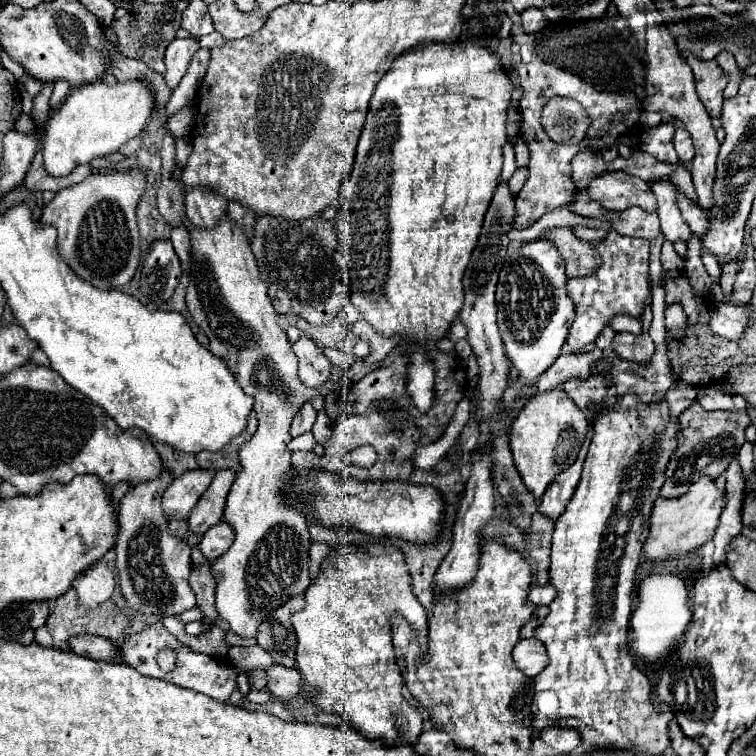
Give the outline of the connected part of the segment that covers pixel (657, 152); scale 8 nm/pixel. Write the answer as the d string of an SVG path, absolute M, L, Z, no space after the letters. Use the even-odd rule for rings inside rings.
M666 122L656 128L646 128L640 134L640 150L648 152L650 156L656 156L658 160L664 160L666 164L678 164L678 156L672 146L674 130L676 128Z

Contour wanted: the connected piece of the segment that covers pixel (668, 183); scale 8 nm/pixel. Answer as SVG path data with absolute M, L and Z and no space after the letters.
M652 180L650 186L658 198L658 216L664 236L668 240L688 240L692 232L680 214L678 190L672 180Z

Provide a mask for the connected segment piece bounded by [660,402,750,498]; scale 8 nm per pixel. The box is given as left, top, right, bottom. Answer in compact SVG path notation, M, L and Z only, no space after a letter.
M698 402L692 404L686 412L680 414L682 430L678 434L678 450L672 456L668 470L666 470L666 482L660 490L666 498L682 496L692 482L696 482L700 476L712 476L718 478L732 460L738 458L738 450L744 444L744 432L750 426L748 414L742 412L706 412Z

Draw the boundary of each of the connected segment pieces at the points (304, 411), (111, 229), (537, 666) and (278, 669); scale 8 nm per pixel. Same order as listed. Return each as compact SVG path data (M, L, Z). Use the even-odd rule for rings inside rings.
M306 402L306 404L298 410L296 418L292 420L292 428L290 428L292 438L296 438L296 436L300 436L300 434L310 432L310 430L312 430L312 426L314 426L314 422L316 422L316 414L318 414L318 412L312 408L312 404L310 404L310 402Z
M128 168L120 172L92 172L82 182L60 190L52 202L46 204L40 224L52 224L58 230L58 250L80 278L100 290L124 286L134 276L140 262L140 234L136 224L136 206L146 192L144 168Z
M538 638L530 640L520 640L512 652L516 666L526 674L526 676L536 676L544 666L548 664L548 654L544 650L544 644Z
M276 664L276 666L270 666L266 674L268 674L268 690L284 702L294 700L296 696L302 696L302 694L308 698L312 696L312 690L302 686L302 674L294 668Z

